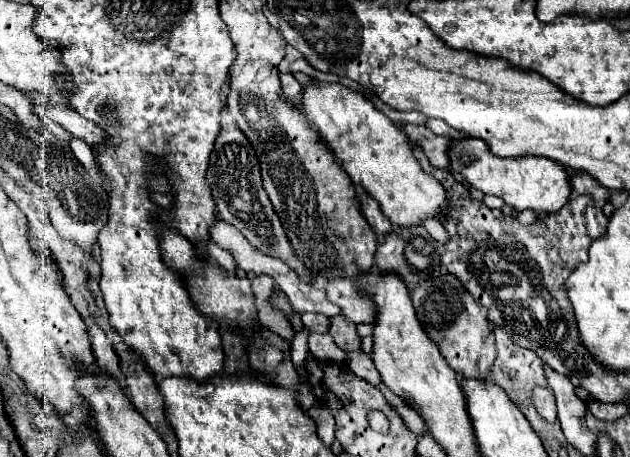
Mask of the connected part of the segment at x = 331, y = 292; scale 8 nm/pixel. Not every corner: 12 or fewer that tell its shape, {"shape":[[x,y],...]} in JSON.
{"shape":[[331,280],[327,298],[355,324],[375,320],[375,302],[353,280]]}

